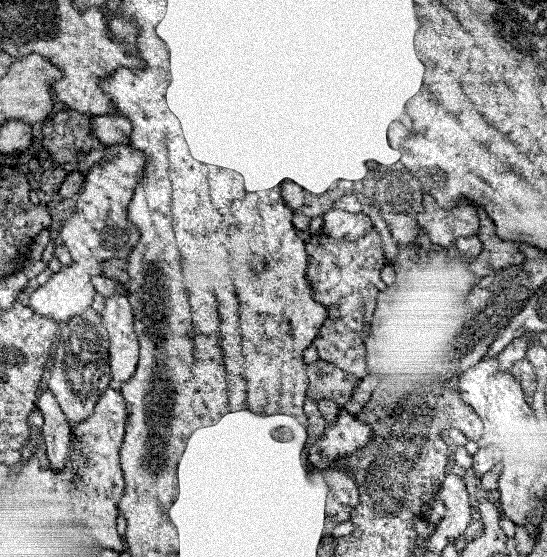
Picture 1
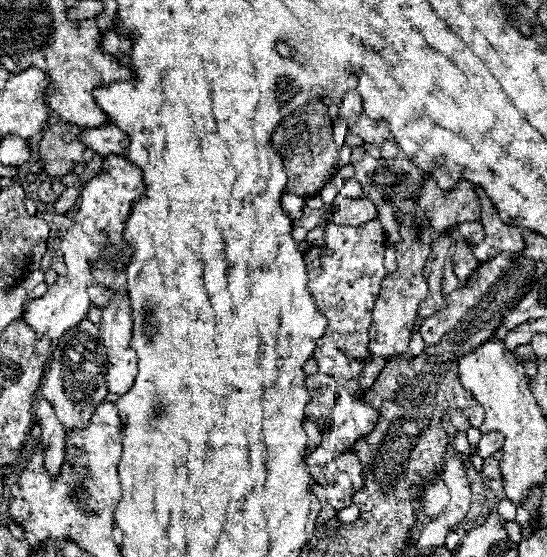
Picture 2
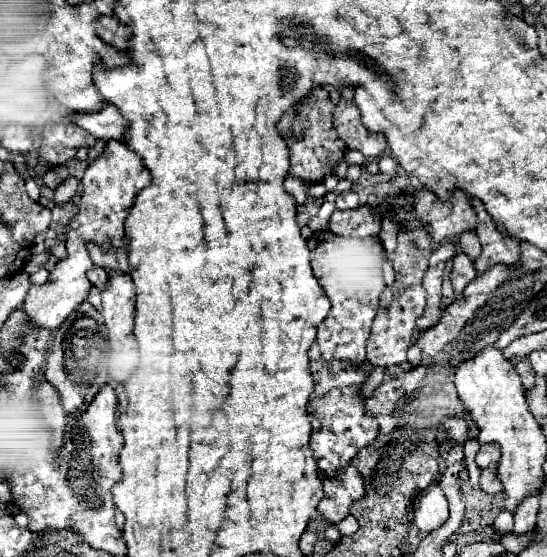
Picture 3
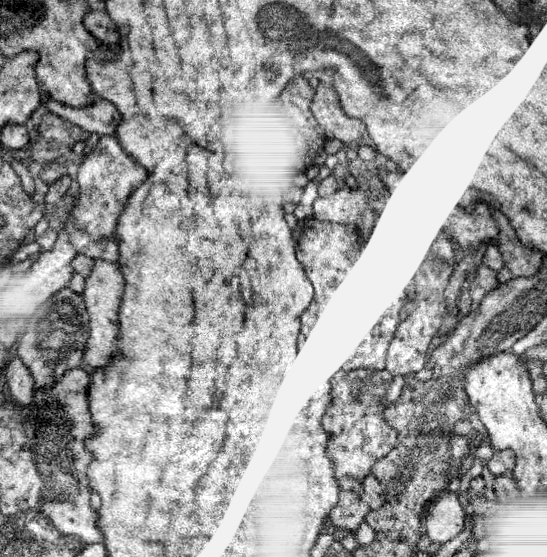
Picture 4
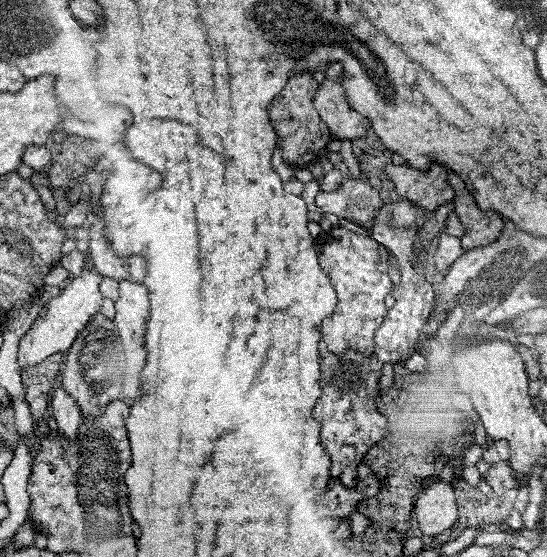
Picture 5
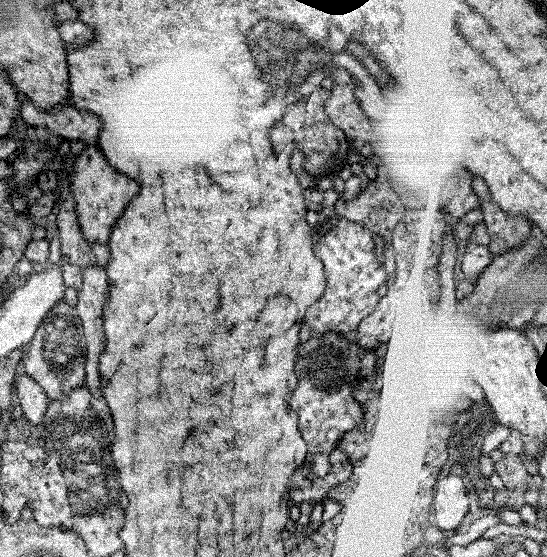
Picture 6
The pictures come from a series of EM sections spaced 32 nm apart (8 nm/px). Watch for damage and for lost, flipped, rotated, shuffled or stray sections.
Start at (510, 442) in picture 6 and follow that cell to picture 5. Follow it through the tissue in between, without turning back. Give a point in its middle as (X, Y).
(499, 452)

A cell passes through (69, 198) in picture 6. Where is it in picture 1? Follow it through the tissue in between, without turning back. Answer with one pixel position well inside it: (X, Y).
(117, 269)

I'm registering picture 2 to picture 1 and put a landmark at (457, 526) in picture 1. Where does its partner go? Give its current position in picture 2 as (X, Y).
(459, 513)

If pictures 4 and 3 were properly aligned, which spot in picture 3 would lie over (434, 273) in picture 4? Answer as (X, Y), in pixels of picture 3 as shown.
(412, 259)

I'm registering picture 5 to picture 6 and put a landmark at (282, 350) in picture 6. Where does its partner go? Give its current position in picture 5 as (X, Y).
(301, 362)

